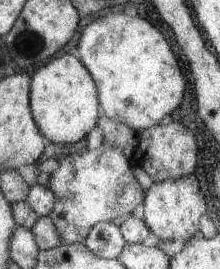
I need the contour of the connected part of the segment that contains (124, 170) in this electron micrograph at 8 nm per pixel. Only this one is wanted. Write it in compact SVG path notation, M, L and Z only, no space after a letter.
M108 144L87 150L85 154L61 157L57 170L51 172L48 188L55 196L55 204L48 217L53 220L63 245L83 243L95 224L131 216L144 201L143 189L133 175L129 159L119 147Z

